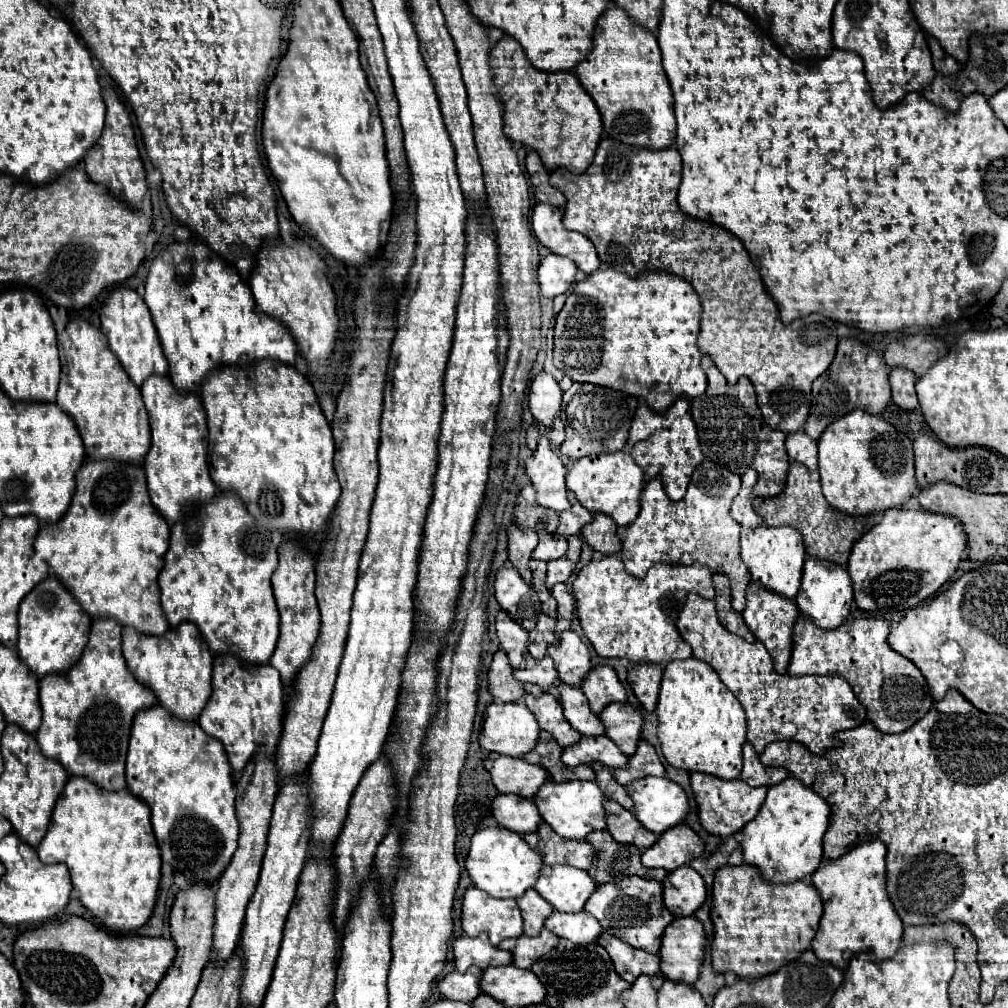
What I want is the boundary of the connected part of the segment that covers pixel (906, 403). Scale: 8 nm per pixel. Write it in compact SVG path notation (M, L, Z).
M893 367L889 373L889 381L895 405L899 405L901 409L915 409L919 405L915 395L915 383L917 383L915 373L901 367Z

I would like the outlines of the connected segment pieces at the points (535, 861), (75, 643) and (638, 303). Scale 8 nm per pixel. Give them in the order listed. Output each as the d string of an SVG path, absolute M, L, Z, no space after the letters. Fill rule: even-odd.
M503 827L481 829L473 835L469 855L465 859L465 869L469 871L475 887L487 891L497 899L519 899L527 889L535 887L539 879L539 871L543 867L543 859L537 851L533 851L519 833L513 833Z
M53 575L41 581L19 607L19 641L17 651L21 661L37 675L45 677L51 673L63 673L79 661L83 647L87 645L91 631L91 619L81 615L81 607L69 599L69 593Z
M615 269L595 271L585 281L575 283L567 295L565 307L557 315L555 323L555 365L563 369L573 381L605 385L629 395L653 399L655 393L665 393L671 399L681 395L697 397L705 393L707 377L699 365L701 351L697 347L701 319L701 303L693 287L671 273L645 271L637 277L629 277Z

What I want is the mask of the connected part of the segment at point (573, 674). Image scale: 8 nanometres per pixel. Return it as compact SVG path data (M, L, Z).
M563 631L557 647L547 649L549 657L555 661L559 679L571 687L581 687L585 675L591 671L591 655L585 643L575 631Z

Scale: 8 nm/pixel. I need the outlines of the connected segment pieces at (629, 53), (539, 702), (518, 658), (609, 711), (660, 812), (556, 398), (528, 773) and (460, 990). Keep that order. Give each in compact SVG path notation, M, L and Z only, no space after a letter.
M611 5L597 19L593 47L575 73L599 107L605 137L639 147L669 147L675 141L673 93L661 67L657 37L629 19L621 7Z
M543 693L539 697L523 695L523 701L531 713L535 713L541 729L549 731L561 747L571 747L581 739L581 735L567 723L561 703L551 693Z
M505 611L497 613L497 637L501 641L501 647L509 655L511 667L513 669L525 669L525 653L529 645L529 635L527 631L517 625Z
M609 703L599 719L605 725L607 737L617 743L621 753L627 757L635 755L637 741L643 729L643 717L639 709L631 703Z
M645 777L625 789L635 803L637 821L657 835L683 823L689 813L687 793L667 777Z
M537 373L529 393L529 409L533 417L547 429L551 429L553 419L559 413L559 407L561 407L559 383L549 373Z
M499 755L495 761L487 763L491 781L499 793L515 793L525 799L533 799L541 785L549 779L541 765L531 765L523 759Z
M469 967L467 973L453 971L439 983L439 991L445 999L473 1003L473 999L477 999L477 995L481 993L479 979L481 979L481 971L477 967Z

